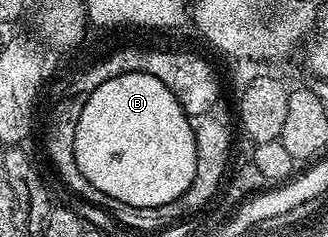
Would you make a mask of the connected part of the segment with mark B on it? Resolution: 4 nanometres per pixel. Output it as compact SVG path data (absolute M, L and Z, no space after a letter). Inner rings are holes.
M133 71L104 81L88 95L76 125L75 159L80 173L101 193L143 209L162 207L165 203L177 204L192 185L196 157L192 125L188 125L184 109L164 81L156 81L156 77L148 73Z

